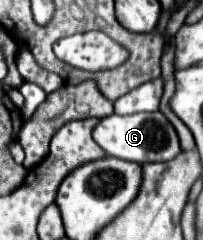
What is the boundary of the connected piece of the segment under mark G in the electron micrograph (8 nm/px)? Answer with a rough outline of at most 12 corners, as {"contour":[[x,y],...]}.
{"contour":[[162,111],[104,117],[94,141],[116,159],[170,161],[180,139]]}

